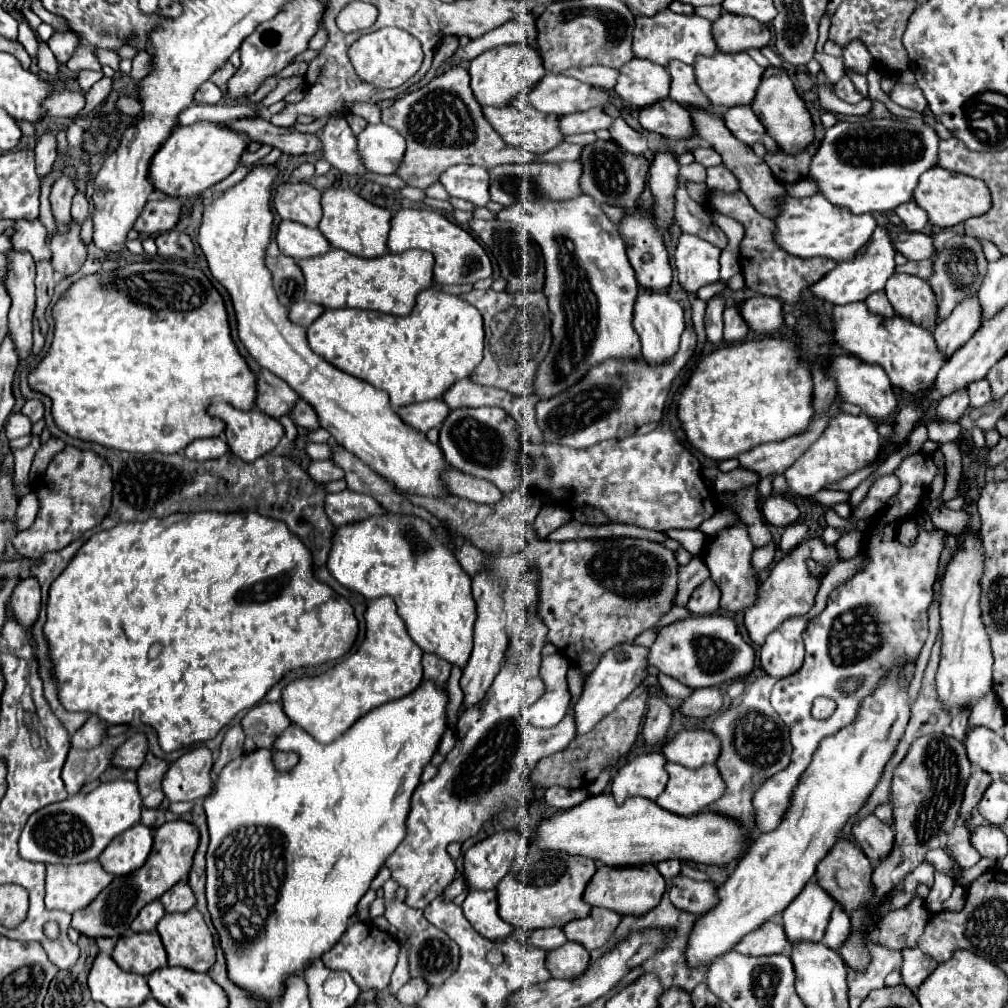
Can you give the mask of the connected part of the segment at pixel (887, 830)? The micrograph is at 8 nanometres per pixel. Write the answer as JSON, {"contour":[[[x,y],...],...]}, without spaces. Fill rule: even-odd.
{"contour":[[[867,815],[865,819],[857,821],[851,831],[853,831],[857,845],[863,849],[869,861],[875,863],[891,851],[893,837],[895,837],[893,827],[879,821],[875,815]]]}

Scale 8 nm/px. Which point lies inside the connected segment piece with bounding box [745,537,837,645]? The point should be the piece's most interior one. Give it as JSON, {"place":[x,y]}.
{"place":[790,590]}

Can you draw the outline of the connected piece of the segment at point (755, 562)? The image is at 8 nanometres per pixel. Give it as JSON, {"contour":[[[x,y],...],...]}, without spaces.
{"contour":[[[773,541],[769,545],[765,545],[765,547],[755,549],[753,557],[751,557],[751,567],[753,567],[755,575],[759,575],[763,569],[767,569],[769,563],[773,561],[773,557],[775,557],[775,543]]]}

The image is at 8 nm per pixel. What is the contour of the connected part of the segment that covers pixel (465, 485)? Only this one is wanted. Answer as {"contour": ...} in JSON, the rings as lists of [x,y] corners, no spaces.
{"contour":[[[447,465],[447,469],[445,469],[443,483],[449,489],[449,493],[465,497],[465,499],[487,501],[487,503],[497,503],[501,499],[501,491],[495,485],[491,485],[489,481],[465,475],[465,473],[453,469],[451,465]]]}

